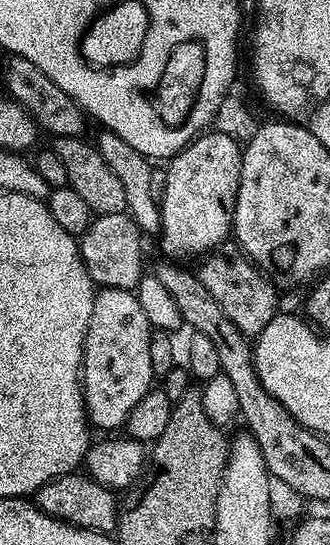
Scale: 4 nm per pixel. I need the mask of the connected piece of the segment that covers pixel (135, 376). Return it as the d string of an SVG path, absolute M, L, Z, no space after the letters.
M102 287L94 294L91 321L87 325L85 357L81 381L85 393L85 413L101 433L124 428L127 417L154 386L151 369L151 337L147 317L133 291Z

